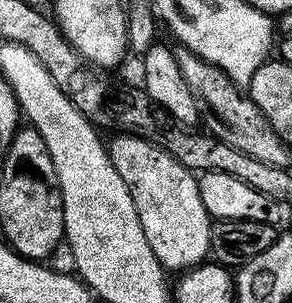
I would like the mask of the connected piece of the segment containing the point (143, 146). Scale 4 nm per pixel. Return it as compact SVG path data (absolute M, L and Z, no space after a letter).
M123 133L114 135L112 143L110 139L107 144L108 156L114 169L118 169L118 177L130 189L134 209L138 209L138 221L142 221L142 233L146 233L154 257L158 257L168 273L199 267L212 250L210 233L214 220L206 205L202 205L197 176L150 140Z

